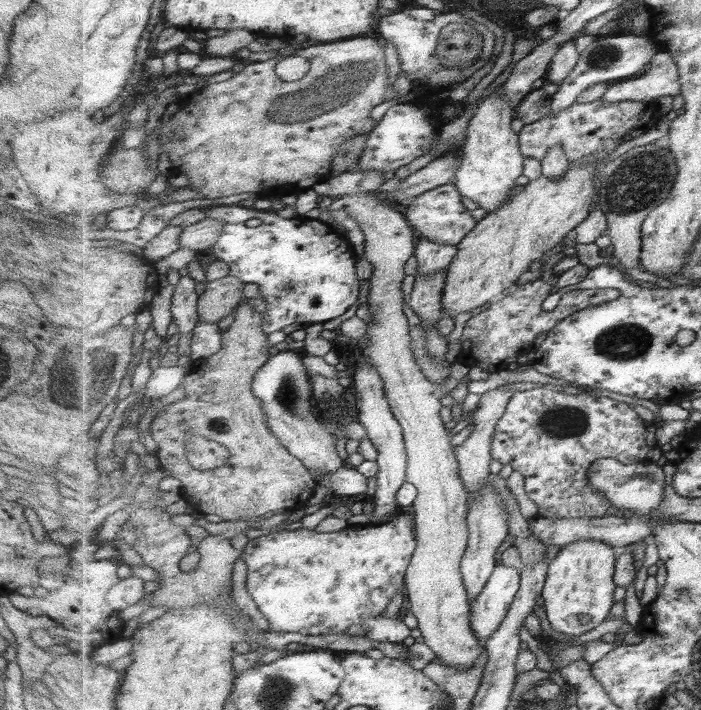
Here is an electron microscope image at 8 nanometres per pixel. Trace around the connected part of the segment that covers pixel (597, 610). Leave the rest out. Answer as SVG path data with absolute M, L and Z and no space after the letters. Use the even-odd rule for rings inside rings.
M578 540L575 543L561 548L557 556L549 562L549 573L546 574L546 586L542 592L544 611L548 616L550 626L557 632L577 638L594 628L597 628L608 620L611 610L616 603L613 600L615 592L614 575L619 549L607 545L602 540Z

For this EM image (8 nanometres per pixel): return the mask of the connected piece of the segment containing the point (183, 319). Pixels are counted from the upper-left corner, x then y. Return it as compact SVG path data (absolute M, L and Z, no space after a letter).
M188 274L182 276L172 298L172 315L181 333L181 339L177 344L180 356L191 357L192 332L200 321L198 311L200 295L197 294L195 286L197 286L197 281L189 277Z

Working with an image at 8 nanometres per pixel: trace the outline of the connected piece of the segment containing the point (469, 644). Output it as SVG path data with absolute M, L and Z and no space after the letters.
M378 191L334 198L329 210L347 210L360 223L366 236L365 256L374 270L369 278L372 287L368 298L374 310L374 320L369 322L369 344L363 354L383 377L392 411L404 430L408 454L406 479L418 488L418 497L410 509L418 546L406 572L409 610L418 621L424 643L437 654L435 661L451 668L469 670L484 645L471 627L471 596L461 572L470 535L467 520L469 492L460 475L451 435L441 420L441 397L457 388L459 380L451 377L444 384L431 382L417 365L411 350L412 326L403 314L403 298L407 302L409 296L399 287L407 276L407 260L415 256L418 239L412 224L401 212L393 210L392 204L387 203Z

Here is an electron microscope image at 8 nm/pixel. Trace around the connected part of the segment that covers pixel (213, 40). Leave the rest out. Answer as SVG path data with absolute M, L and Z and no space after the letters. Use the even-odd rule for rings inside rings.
M236 28L229 30L225 35L209 37L205 41L205 48L201 51L204 56L234 56L237 50L249 46L253 40L257 40L259 34L246 28Z

